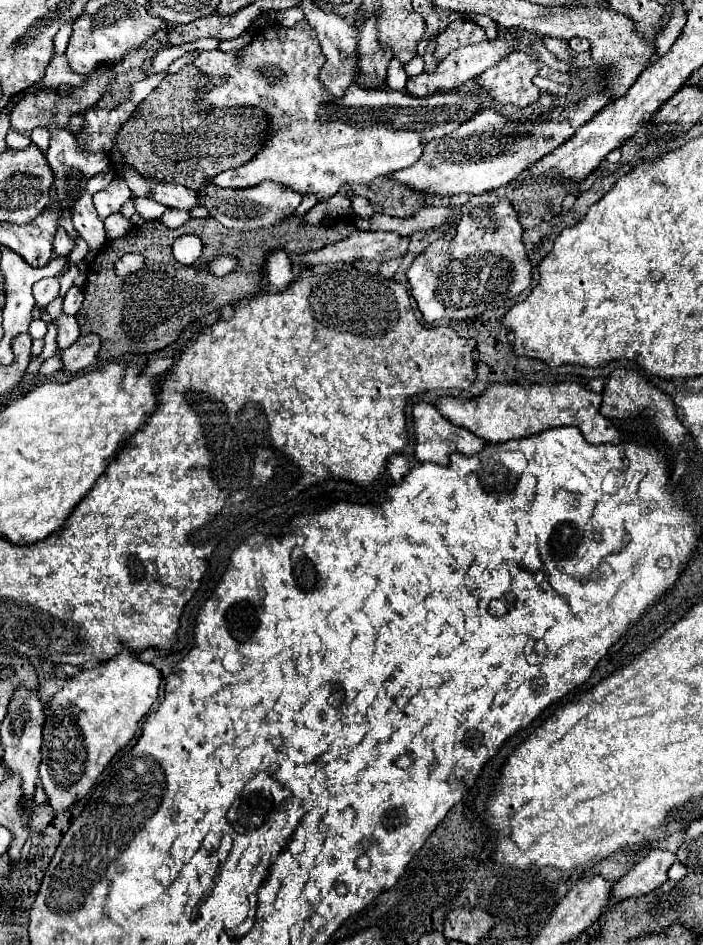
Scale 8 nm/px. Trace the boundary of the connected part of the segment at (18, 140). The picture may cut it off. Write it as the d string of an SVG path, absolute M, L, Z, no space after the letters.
M17 131L7 133L7 147L11 149L23 149L23 147L29 147L31 143L33 143L31 137L25 133L17 133Z

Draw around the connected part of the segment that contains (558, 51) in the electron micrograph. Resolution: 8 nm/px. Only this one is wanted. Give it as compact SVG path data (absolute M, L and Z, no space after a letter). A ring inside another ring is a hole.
M543 35L543 45L545 45L551 53L555 53L559 59L567 61L567 63L573 67L571 59L569 59L569 41L567 41L567 39L557 39L557 37Z

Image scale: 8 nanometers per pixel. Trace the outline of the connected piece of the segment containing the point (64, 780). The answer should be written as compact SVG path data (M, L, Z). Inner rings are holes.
M123 649L105 665L67 679L65 687L53 695L47 703L39 779L47 803L55 811L67 811L81 801L117 751L129 745L139 729L139 721L157 701L159 683L161 677L153 665L141 663L135 653Z

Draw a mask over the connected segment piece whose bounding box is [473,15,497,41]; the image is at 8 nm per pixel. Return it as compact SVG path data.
M477 15L477 17L473 17L473 21L485 29L485 33L487 33L487 39L489 39L489 41L497 37L497 25L495 25L495 21L493 21L493 19L483 17L483 15Z

